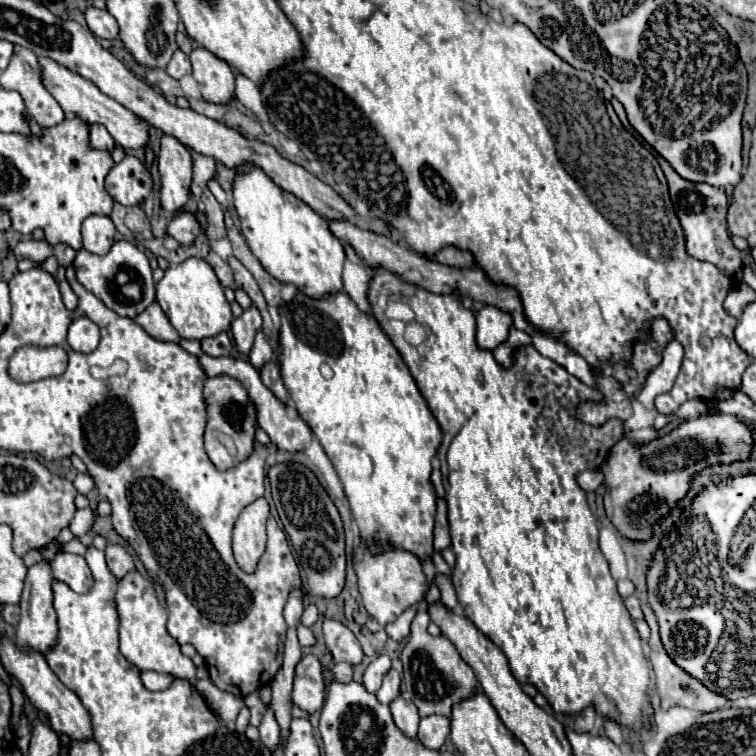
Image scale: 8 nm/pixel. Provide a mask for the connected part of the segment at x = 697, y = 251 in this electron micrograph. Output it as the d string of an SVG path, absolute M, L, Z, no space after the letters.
M652 147L652 154L660 162L668 186L670 186L670 198L676 206L676 214L680 218L680 224L686 234L686 250L690 256L698 260L706 260L716 264L720 270L724 270L728 276L734 276L742 268L742 254L740 250L732 244L732 238L728 234L728 224L726 224L726 210L728 210L728 200L726 192L722 188L714 188L704 182L688 182L682 176L676 174L676 170L660 156Z

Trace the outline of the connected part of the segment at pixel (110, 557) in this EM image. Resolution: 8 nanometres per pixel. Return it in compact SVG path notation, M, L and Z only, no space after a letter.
M114 544L114 546L108 546L106 548L106 562L108 562L108 568L110 572L116 576L116 578L122 578L124 574L128 574L130 570L134 570L134 560L132 556L126 552L124 546L120 544Z

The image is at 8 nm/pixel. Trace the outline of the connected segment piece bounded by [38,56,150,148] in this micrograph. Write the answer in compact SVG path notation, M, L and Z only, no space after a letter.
M40 56L38 64L42 74L42 84L56 98L62 110L66 110L66 114L76 114L92 124L104 124L104 128L110 132L114 142L124 148L144 148L148 144L150 126L142 118L138 118L134 112L130 112L128 108L124 108L122 104L118 104L116 100L100 92L100 88L96 88L90 80L84 80L80 74L64 68L62 64L56 64L56 60L48 60Z

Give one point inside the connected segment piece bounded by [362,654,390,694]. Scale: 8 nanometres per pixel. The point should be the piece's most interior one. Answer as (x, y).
(375, 672)

